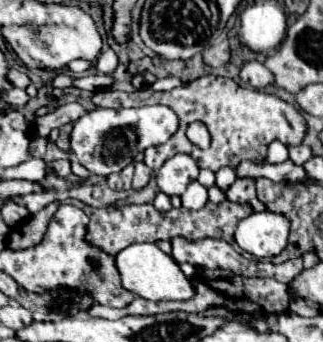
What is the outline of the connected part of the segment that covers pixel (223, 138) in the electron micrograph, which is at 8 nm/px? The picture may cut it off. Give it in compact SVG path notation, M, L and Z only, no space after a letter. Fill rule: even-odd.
M203 75L199 79L183 83L181 87L175 87L171 91L161 91L161 93L151 91L149 87L141 87L133 93L107 89L107 91L97 91L91 97L91 101L97 107L109 107L109 109L125 109L125 107L139 107L139 105L167 105L177 113L181 121L177 133L167 143L145 149L145 165L153 171L161 169L161 165L177 153L191 155L199 167L207 167L211 171L217 171L219 167L225 167L225 165L235 169L243 159L263 163L267 145L271 141L279 139L285 145L299 145L305 137L305 119L293 105L265 91L241 87L227 77ZM193 121L201 121L207 125L207 131L211 135L209 149L199 149L187 139L185 131Z

